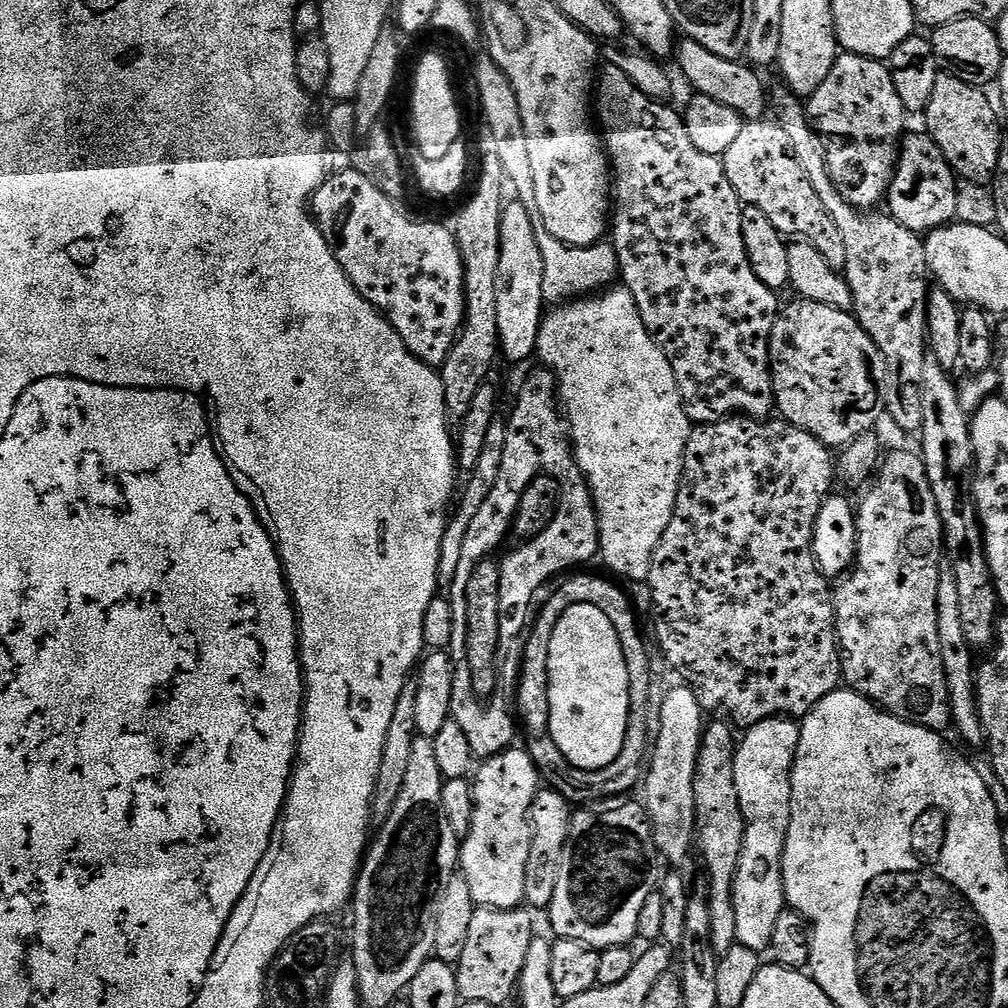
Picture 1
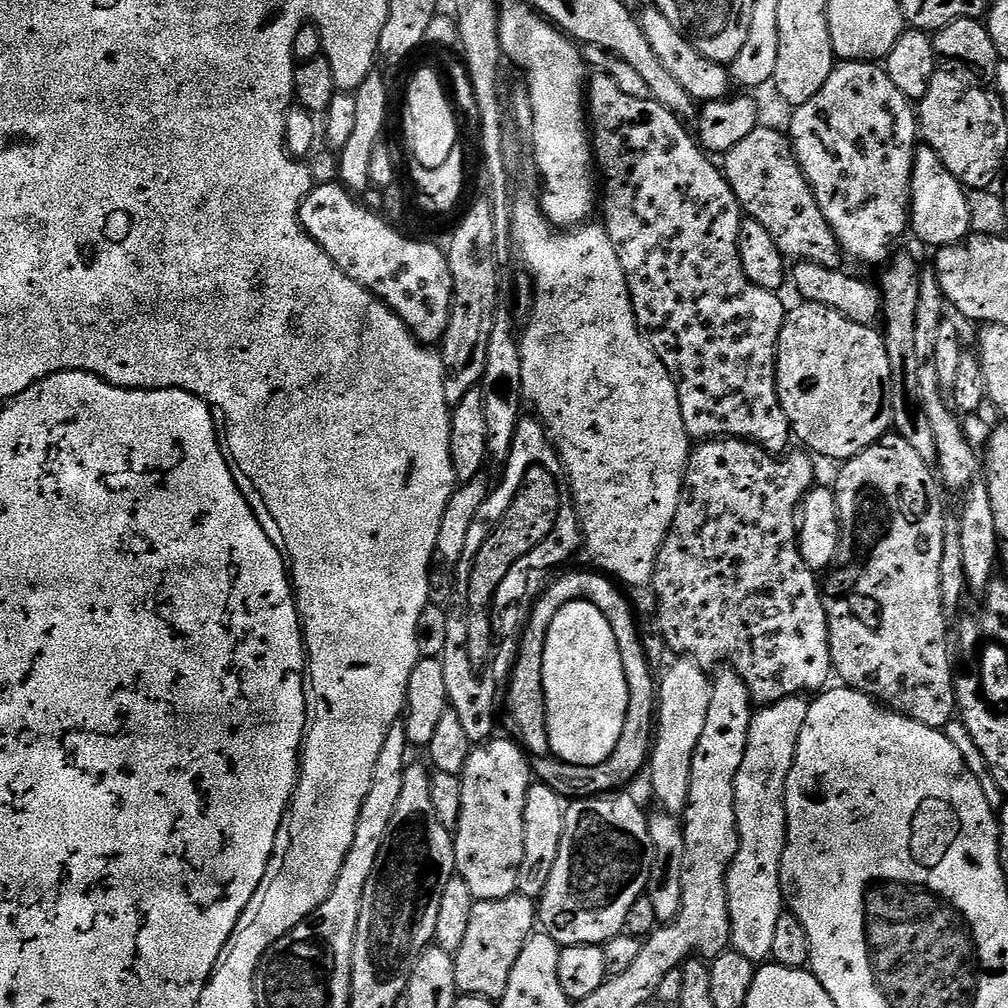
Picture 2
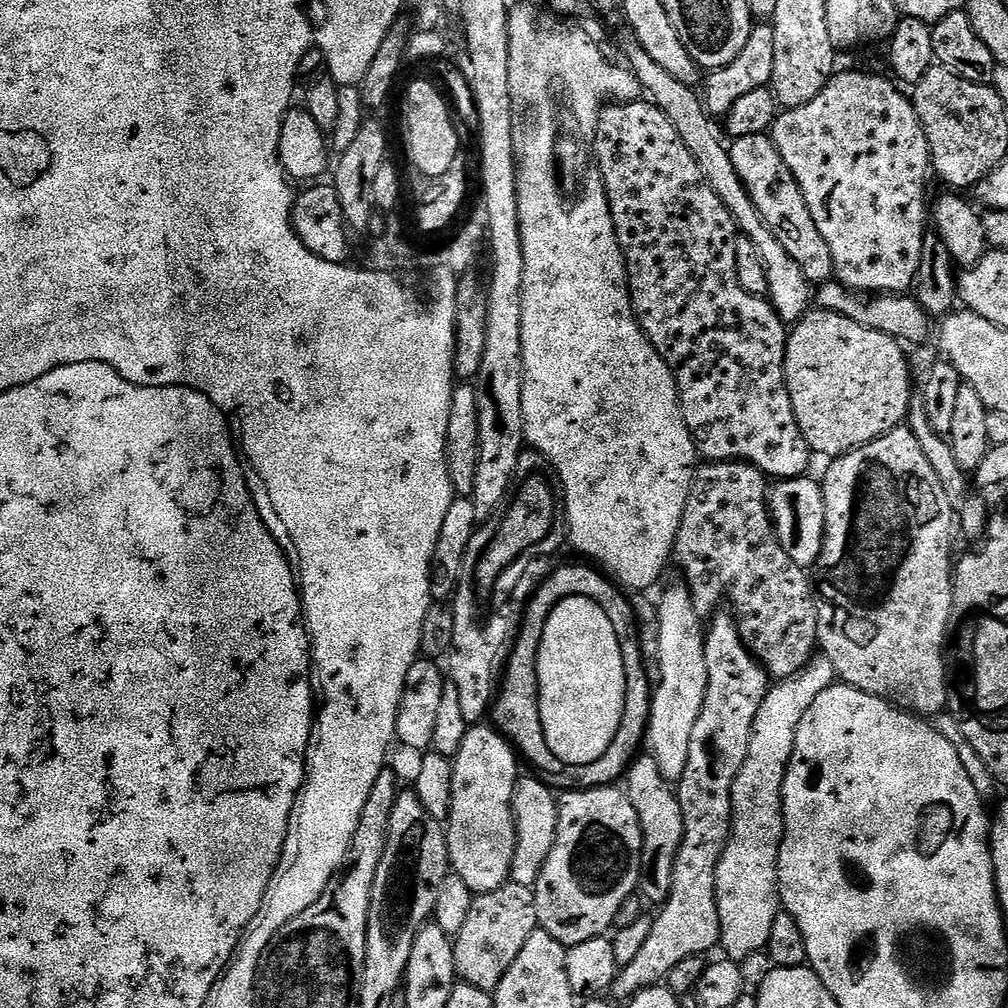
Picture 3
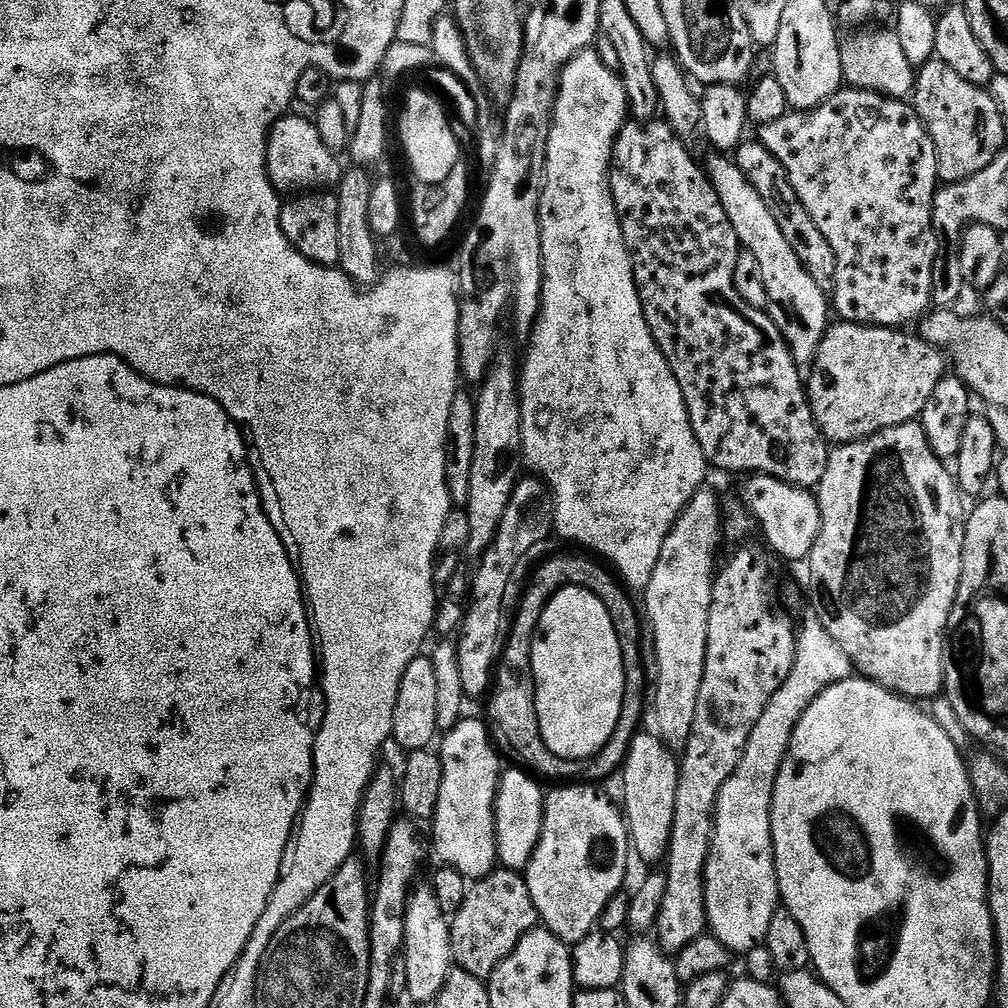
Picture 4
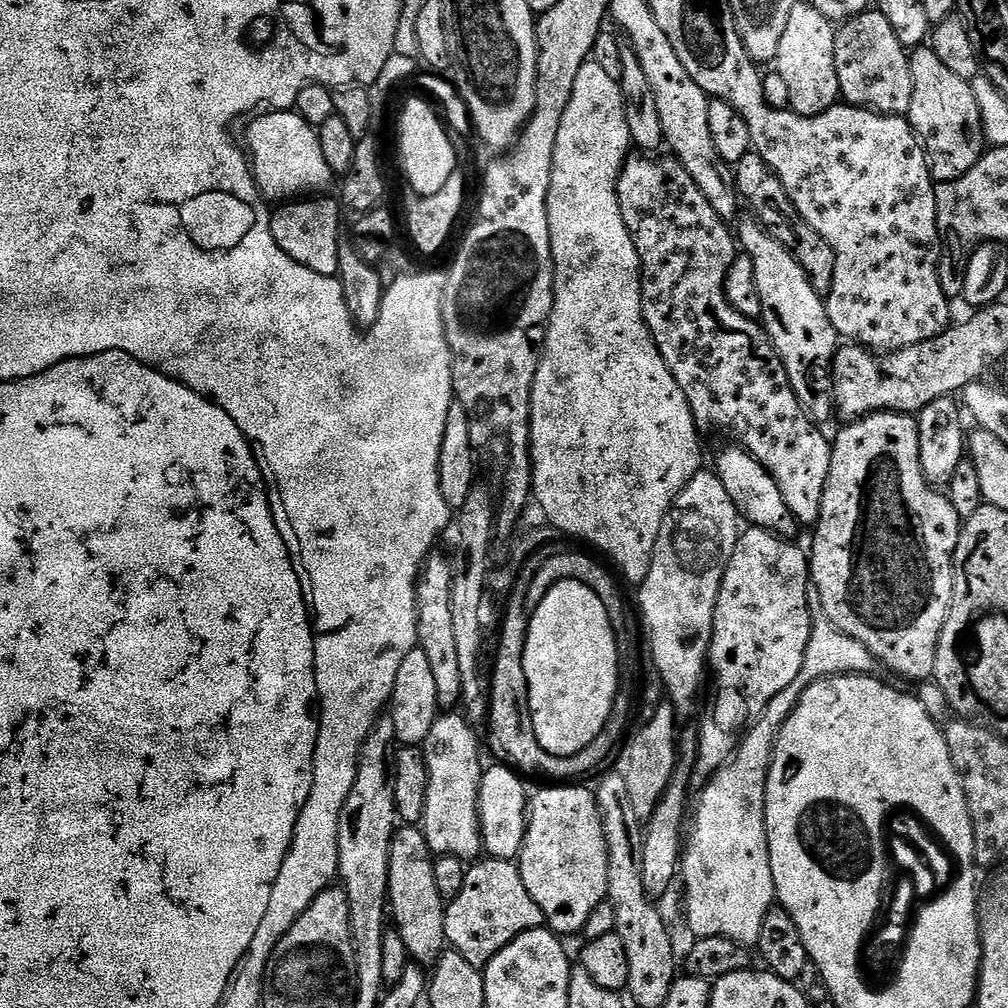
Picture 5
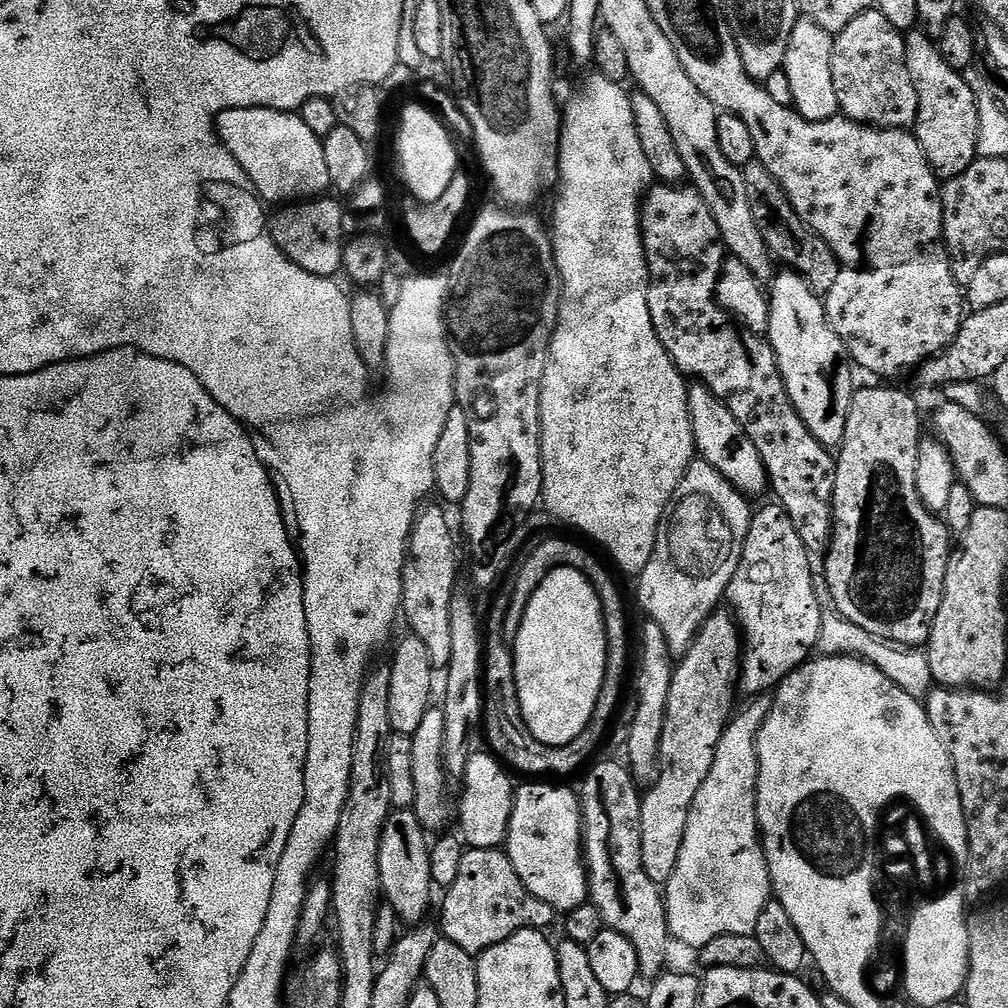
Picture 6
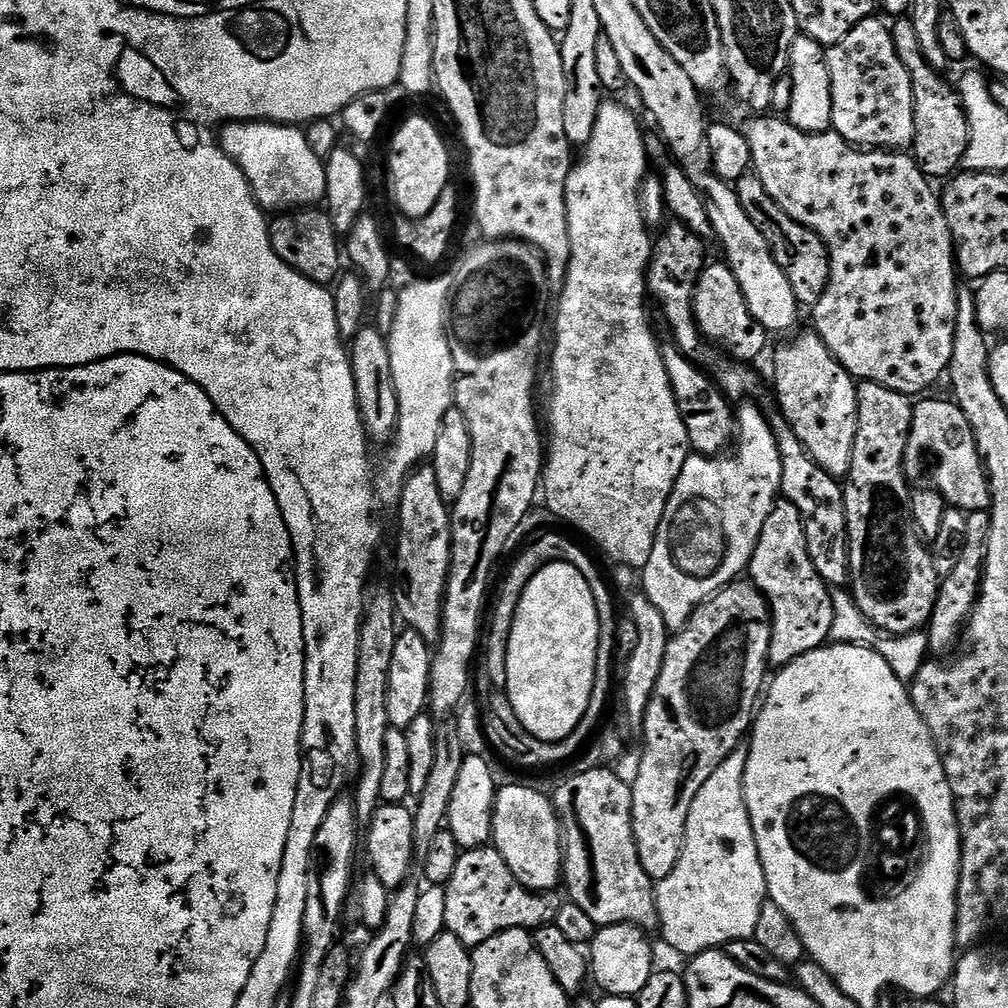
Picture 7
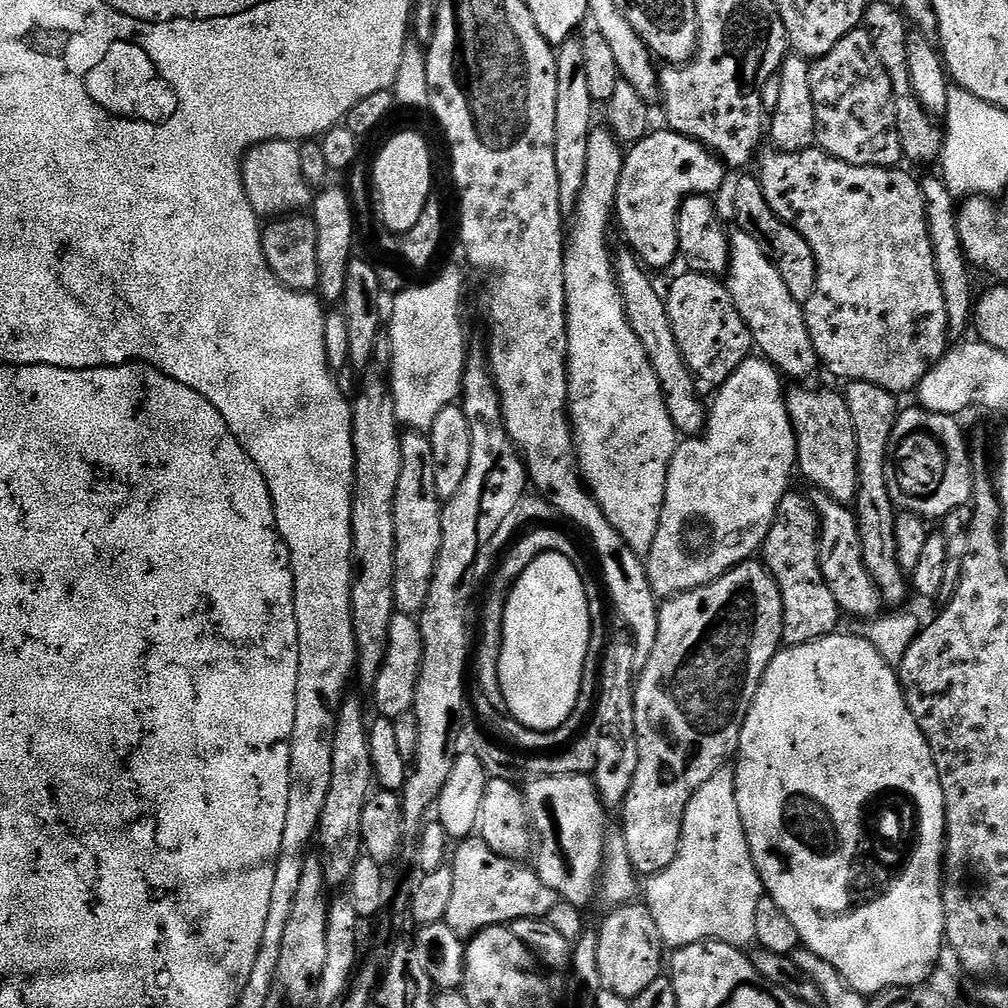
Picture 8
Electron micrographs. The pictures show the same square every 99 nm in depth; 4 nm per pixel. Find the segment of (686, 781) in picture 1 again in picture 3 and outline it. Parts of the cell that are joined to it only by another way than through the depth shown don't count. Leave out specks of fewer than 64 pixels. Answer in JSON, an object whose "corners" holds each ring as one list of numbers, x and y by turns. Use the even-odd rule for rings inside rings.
{"corners":[[677,582,673,588,666,589,658,596,658,607,661,618,662,680,654,688,652,716,646,727,646,744,651,755,656,757,664,777,670,782,679,782,686,770,686,758,690,758,690,734,694,734,694,722,698,722,708,689,704,653,706,632,702,627,702,618,692,609,692,596,683,583]]}

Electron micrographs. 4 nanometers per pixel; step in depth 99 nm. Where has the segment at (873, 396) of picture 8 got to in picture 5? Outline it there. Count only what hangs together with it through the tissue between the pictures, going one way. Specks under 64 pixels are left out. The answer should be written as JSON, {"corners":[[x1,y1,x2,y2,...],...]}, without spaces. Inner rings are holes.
{"corners":[[871,412,869,416,861,416,851,422,845,423,844,429,837,434,832,444,832,461,830,462,830,474,828,485,822,498,822,510,820,519,815,525,816,537,812,540,810,547,810,584,818,590,820,595,820,606,822,611,828,615,828,620,842,634,850,638,858,638,870,654,881,665,884,664,892,672,897,672,904,680,916,680,915,682,928,682,934,676,934,658,938,638,942,634,942,626,948,623,948,611,952,605,954,594,954,578,956,573,956,547,960,537,962,521,958,510,948,500,947,495,939,487,928,483,922,470,920,461,920,447,918,446,917,417,907,412]]}

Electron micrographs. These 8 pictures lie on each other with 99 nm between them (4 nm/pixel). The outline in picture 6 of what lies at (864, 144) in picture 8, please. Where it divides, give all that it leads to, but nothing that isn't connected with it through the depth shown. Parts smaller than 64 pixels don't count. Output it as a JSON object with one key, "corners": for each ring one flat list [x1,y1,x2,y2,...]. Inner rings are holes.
{"corners":[[871,8,852,19,835,35,831,48,830,74,834,78,834,91,838,93,840,112,856,124,870,128,911,129,918,114,918,90,910,78,906,66,906,50,903,33,890,25,886,16,877,8]]}

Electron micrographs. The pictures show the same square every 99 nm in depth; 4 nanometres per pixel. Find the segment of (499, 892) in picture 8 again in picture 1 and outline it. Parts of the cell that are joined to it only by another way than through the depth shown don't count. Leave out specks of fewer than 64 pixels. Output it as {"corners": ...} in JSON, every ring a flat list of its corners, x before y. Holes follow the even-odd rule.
{"corners":[[477,906,470,922,470,934,466,937,466,951,460,963,455,965,456,985,461,1001,490,1002,494,1006,504,1004,518,992,522,966,526,966,526,954,532,932,533,913,527,907,486,908]]}

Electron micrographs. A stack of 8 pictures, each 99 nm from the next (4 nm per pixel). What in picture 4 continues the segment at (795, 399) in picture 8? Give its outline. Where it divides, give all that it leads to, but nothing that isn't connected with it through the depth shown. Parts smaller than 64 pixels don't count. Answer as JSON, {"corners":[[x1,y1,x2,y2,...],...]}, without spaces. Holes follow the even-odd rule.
{"corners":[[712,154,708,164,706,160,706,171,709,182,714,186,714,194,718,194,718,202,722,202,722,210,726,210,726,218,730,218,730,226,734,226,734,234,738,234,741,249,754,254,754,259,758,262,758,274,762,274,762,286,766,286,768,317,778,326,797,365,807,365,816,357,816,351,822,342,824,333,830,327,830,319,828,320,830,300,825,289,820,288,818,282,814,282,814,278,810,278,810,274,806,274,806,266,802,266,802,262,798,262,798,254,794,254,790,242,786,242,782,230,778,230,778,222,774,222,774,217,770,215,766,202,762,202,758,190,754,190,754,186,750,182,750,178,746,178,746,174,742,174,742,170,736,163,727,155]]}

